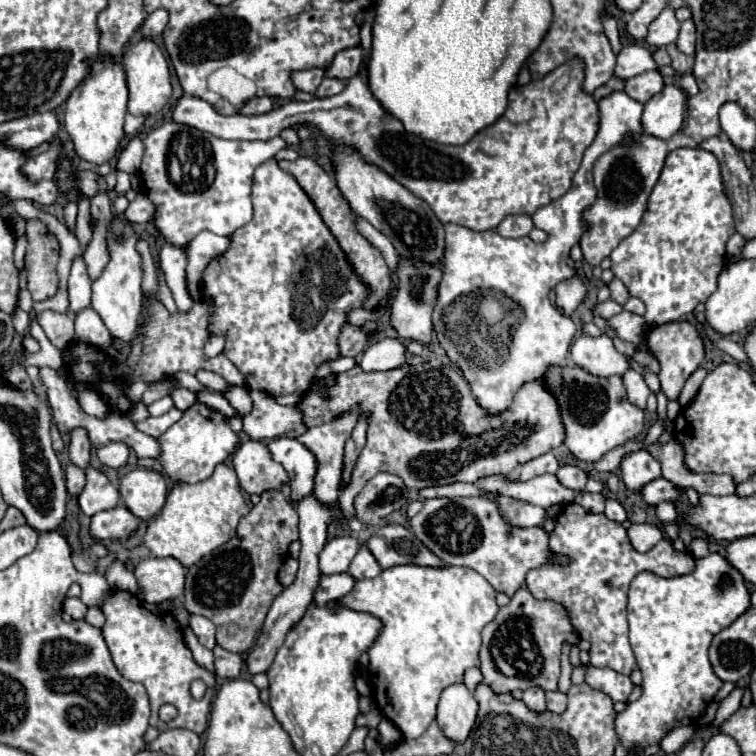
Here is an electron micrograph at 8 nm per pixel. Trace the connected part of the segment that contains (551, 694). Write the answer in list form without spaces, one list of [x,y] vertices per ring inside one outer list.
[[[548,691],[546,703],[548,703],[548,711],[552,711],[552,713],[564,713],[566,711],[566,695],[560,691]]]

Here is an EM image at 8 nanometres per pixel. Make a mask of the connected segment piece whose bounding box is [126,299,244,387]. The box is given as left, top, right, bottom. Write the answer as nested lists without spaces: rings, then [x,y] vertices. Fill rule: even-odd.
[[[202,299],[194,303],[194,307],[190,309],[188,315],[182,315],[182,313],[170,315],[160,301],[152,303],[148,309],[142,309],[142,313],[150,313],[152,317],[150,317],[150,323],[146,325],[146,329],[144,329],[142,357],[140,357],[140,361],[134,369],[126,367],[126,375],[130,375],[132,381],[142,379],[146,383],[152,383],[152,381],[160,381],[164,377],[172,377],[178,371],[196,373],[198,369],[208,369],[208,371],[214,371],[214,373],[222,375],[228,383],[244,387],[244,375],[224,355],[218,355],[210,361],[204,361],[204,357],[202,357],[204,343],[208,341],[210,311],[212,311],[212,305],[202,301]]]

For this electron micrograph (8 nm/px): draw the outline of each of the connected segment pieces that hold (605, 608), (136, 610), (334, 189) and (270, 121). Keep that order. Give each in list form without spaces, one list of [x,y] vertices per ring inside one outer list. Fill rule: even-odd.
[[[568,503],[556,517],[556,527],[550,533],[550,549],[564,553],[570,559],[568,567],[544,565],[534,569],[526,577],[528,591],[536,599],[552,599],[568,609],[574,629],[580,639],[592,643],[590,663],[594,667],[610,667],[618,673],[630,675],[636,669],[636,657],[628,643],[628,587],[632,579],[642,573],[654,573],[660,577],[676,577],[694,569],[694,557],[688,553],[676,553],[668,539],[662,539],[648,553],[640,553],[632,547],[622,523],[608,519],[604,513],[590,513],[578,503]]]
[[[112,591],[112,595],[102,605],[102,611],[106,615],[102,635],[108,643],[116,669],[124,679],[138,681],[148,691],[150,707],[152,707],[150,725],[158,727],[160,731],[166,731],[172,727],[184,727],[202,735],[208,727],[210,707],[216,693],[216,681],[212,673],[208,673],[206,669],[194,663],[192,653],[184,643],[182,627],[176,625],[176,619],[172,617],[172,613],[160,609],[158,605],[148,605],[128,591]],[[194,679],[202,679],[206,683],[206,695],[200,701],[192,699],[190,695],[190,683]],[[164,703],[172,703],[178,709],[178,717],[174,721],[168,721],[168,723],[160,721],[158,709]]]
[[[304,155],[298,157],[296,161],[278,161],[278,165],[280,165],[286,173],[294,175],[294,179],[300,183],[300,187],[308,193],[308,197],[310,197],[310,199],[314,201],[314,205],[318,207],[318,211],[320,211],[324,223],[330,227],[330,231],[332,231],[334,237],[338,239],[340,247],[348,253],[348,259],[356,265],[356,271],[360,273],[362,281],[370,285],[370,295],[368,295],[366,305],[378,305],[378,303],[388,295],[388,291],[390,291],[390,283],[392,283],[392,279],[390,279],[390,269],[388,269],[388,265],[386,265],[382,253],[356,229],[356,219],[358,219],[358,217],[356,217],[356,213],[350,209],[346,197],[340,193],[340,189],[338,189],[338,185],[336,185],[334,177],[332,177],[328,171],[324,171],[314,159],[304,157]]]
[[[574,57],[562,65],[558,65],[554,71],[550,71],[546,77],[538,81],[530,81],[522,87],[512,87],[508,95],[508,109],[506,113],[492,123],[490,127],[480,131],[480,139],[470,139],[464,147],[460,145],[436,145],[434,141],[426,141],[420,137],[414,137],[404,131],[402,123],[394,119],[390,113],[382,109],[382,105],[372,97],[372,93],[366,87],[364,93],[364,81],[360,75],[352,77],[346,83],[346,89],[332,97],[314,97],[310,103],[302,101],[290,101],[280,109],[274,109],[272,113],[264,115],[230,115],[224,117],[214,111],[210,103],[198,97],[182,95],[172,111],[172,119],[176,123],[184,123],[190,127],[196,127],[200,131],[212,133],[214,137],[222,139],[260,139],[270,141],[276,135],[280,135],[286,127],[296,127],[302,123],[316,125],[322,135],[346,143],[356,145],[372,161],[374,165],[380,165],[388,175],[392,175],[396,181],[400,181],[406,189],[416,193],[416,197],[424,199],[436,217],[446,223],[458,223],[462,227],[468,227],[472,231],[488,231],[496,229],[500,221],[506,215],[534,215],[540,207],[552,203],[554,199],[562,197],[572,183],[572,173],[580,167],[580,161],[584,157],[584,151],[594,141],[600,125],[600,109],[598,103],[590,93],[584,91],[584,61],[580,57]]]

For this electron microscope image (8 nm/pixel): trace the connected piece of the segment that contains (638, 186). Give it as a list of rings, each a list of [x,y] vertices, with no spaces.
[[[640,135],[636,137],[632,147],[616,147],[596,161],[594,183],[598,189],[598,197],[596,203],[584,215],[588,221],[588,231],[580,241],[584,259],[590,265],[600,265],[600,261],[608,257],[622,239],[634,233],[646,209],[646,201],[660,177],[666,155],[668,147],[662,139],[656,139],[652,135]]]

